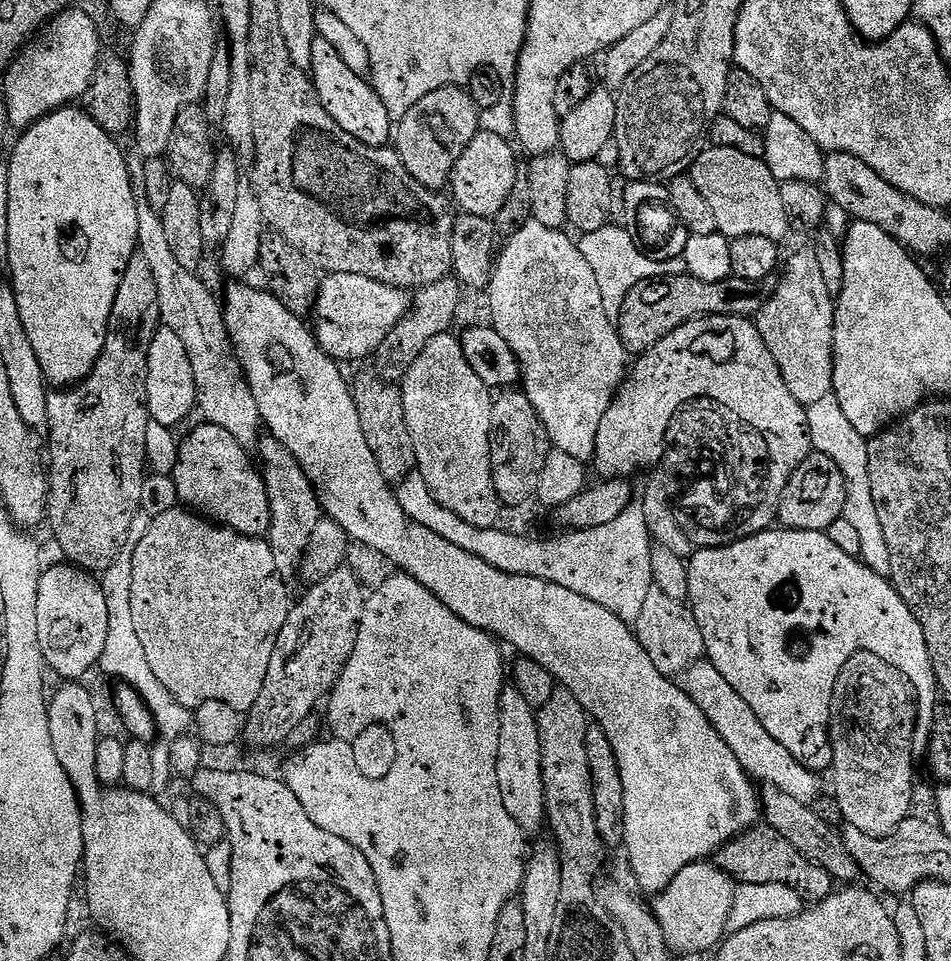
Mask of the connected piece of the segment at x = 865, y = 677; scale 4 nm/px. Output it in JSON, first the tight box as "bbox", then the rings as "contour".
{"bbox":[830,652,916,838],"contour":[[[873,652],[854,654],[854,658],[850,658],[850,662],[846,662],[846,666],[834,686],[834,694],[832,695],[832,727],[830,731],[832,734],[832,767],[830,769],[830,777],[832,776],[833,782],[836,783],[834,795],[838,806],[842,806],[844,824],[849,828],[862,830],[862,834],[873,836],[874,838],[894,835],[900,823],[903,820],[909,819],[911,812],[908,811],[912,808],[912,779],[916,776],[915,770],[912,769],[912,755],[914,755],[912,739],[916,733],[916,701],[907,678],[898,670],[894,670],[894,666],[890,666],[890,662],[882,662],[882,658],[878,654]]]}

